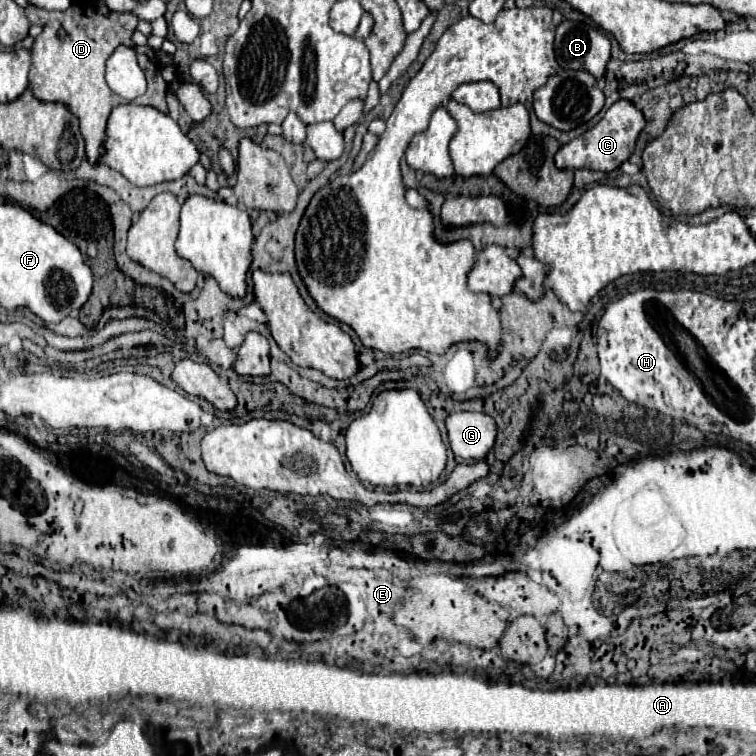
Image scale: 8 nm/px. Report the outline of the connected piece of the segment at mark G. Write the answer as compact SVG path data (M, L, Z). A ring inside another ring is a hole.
M454 412L446 418L450 448L464 460L480 460L494 446L496 422L484 412Z

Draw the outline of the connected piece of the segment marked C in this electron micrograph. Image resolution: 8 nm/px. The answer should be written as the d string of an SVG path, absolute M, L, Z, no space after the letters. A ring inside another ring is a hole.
M618 100L606 110L604 118L596 126L592 126L590 130L586 130L582 136L574 138L572 142L560 146L560 150L556 154L556 166L570 168L570 170L590 168L590 170L612 172L614 168L618 168L622 162L626 162L630 158L630 154L634 152L636 138L642 132L644 124L646 124L646 120L644 120L642 112L630 100Z

